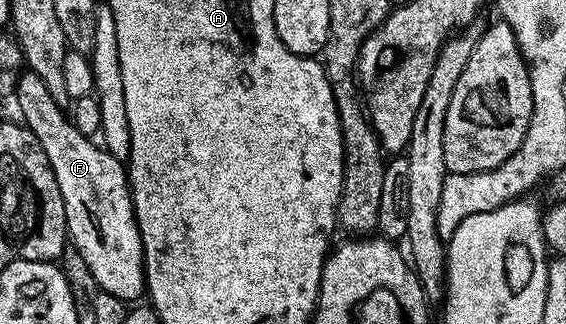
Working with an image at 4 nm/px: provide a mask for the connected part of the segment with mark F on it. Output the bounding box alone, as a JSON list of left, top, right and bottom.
[16,71,146,303]

